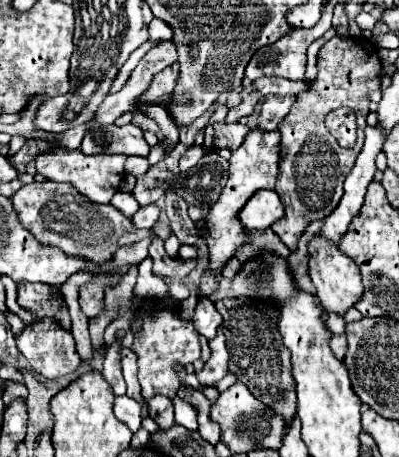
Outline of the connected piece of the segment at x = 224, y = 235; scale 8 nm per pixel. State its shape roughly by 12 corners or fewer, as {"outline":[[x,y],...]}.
{"outline":[[251,129],[229,159],[203,239],[209,267],[199,297],[217,291],[237,249],[249,243],[237,219],[261,189],[275,189],[281,135]]}

